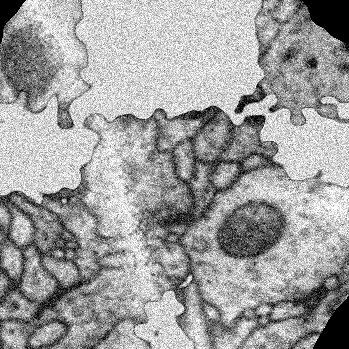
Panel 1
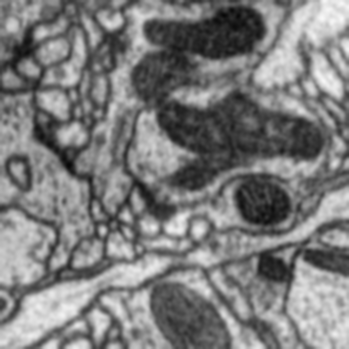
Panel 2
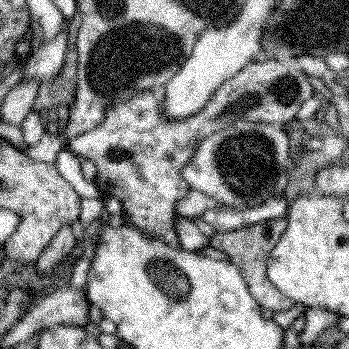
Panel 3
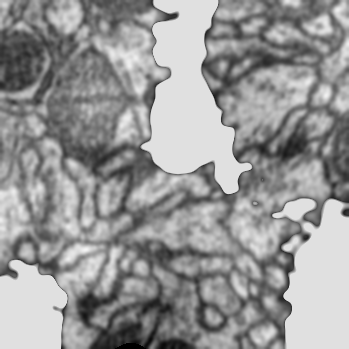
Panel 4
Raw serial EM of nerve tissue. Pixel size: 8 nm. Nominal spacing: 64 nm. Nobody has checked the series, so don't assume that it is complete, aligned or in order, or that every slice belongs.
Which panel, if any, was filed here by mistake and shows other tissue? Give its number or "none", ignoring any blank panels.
4

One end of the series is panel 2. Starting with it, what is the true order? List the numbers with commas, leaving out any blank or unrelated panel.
2, 1, 3

